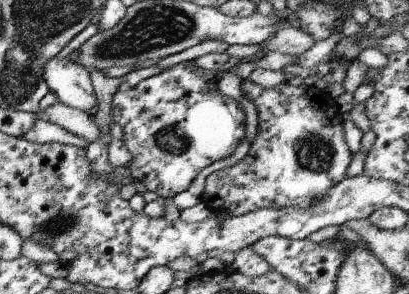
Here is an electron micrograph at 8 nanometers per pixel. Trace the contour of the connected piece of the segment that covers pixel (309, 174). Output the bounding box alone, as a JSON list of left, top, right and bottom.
[202,78,352,217]

